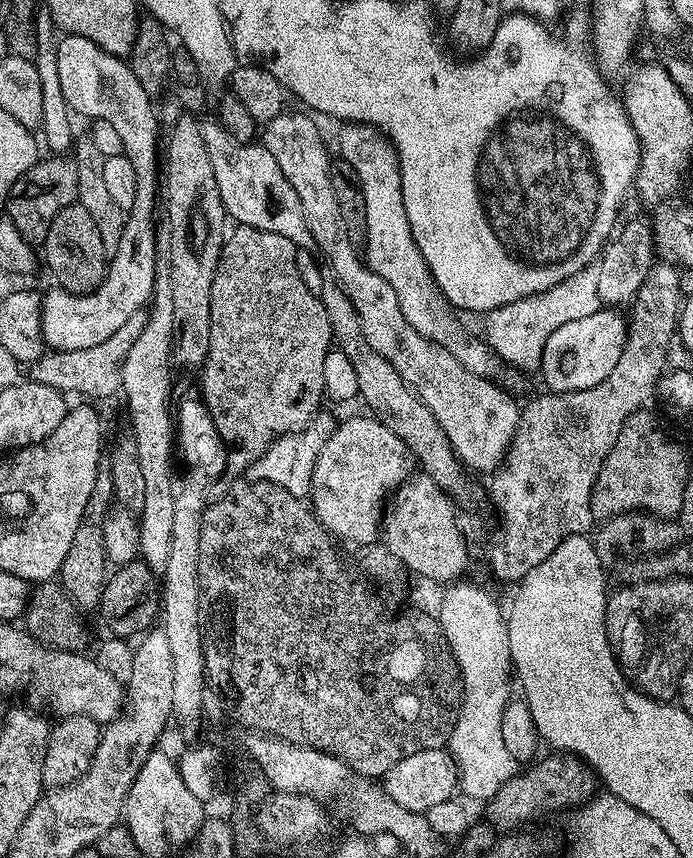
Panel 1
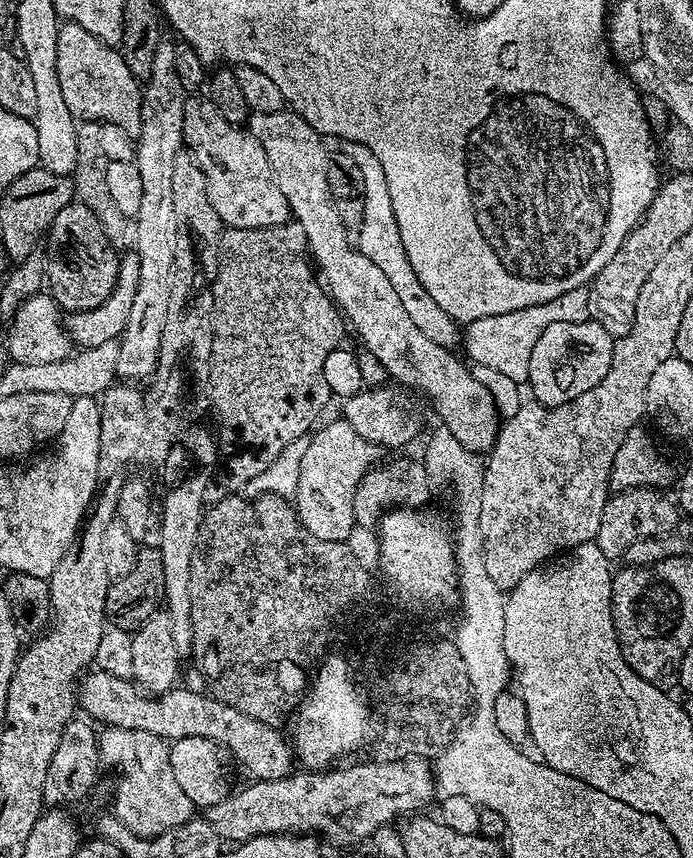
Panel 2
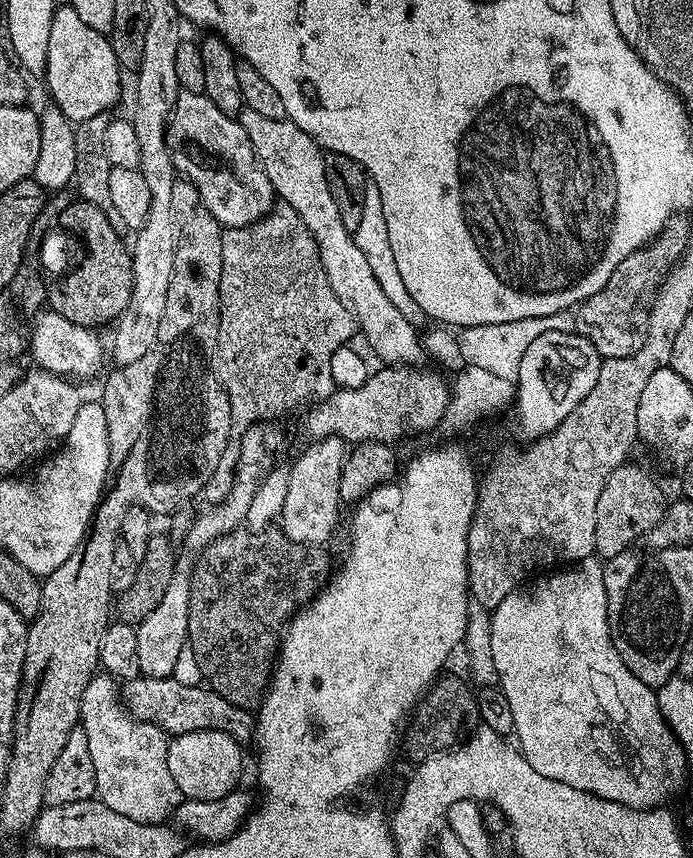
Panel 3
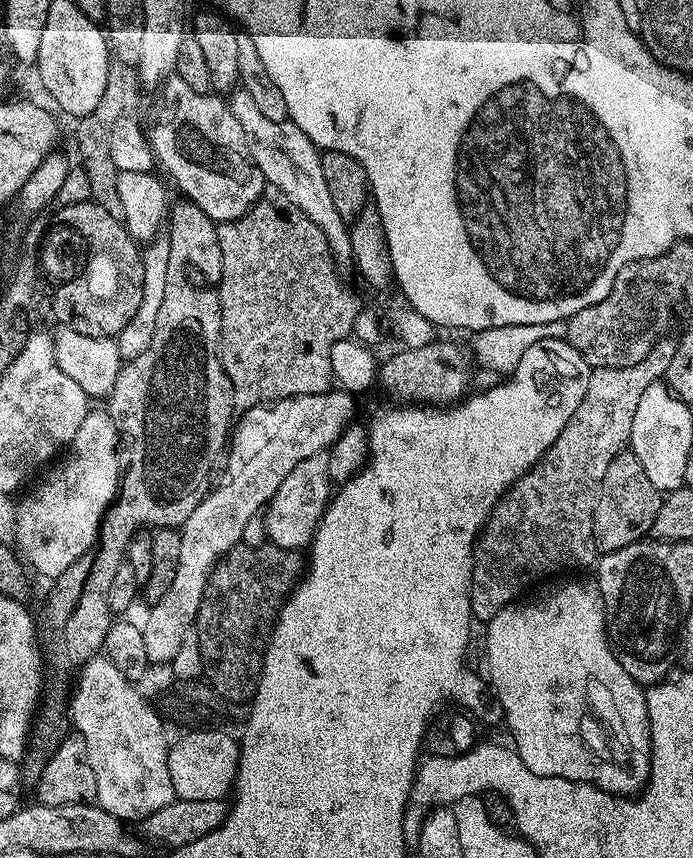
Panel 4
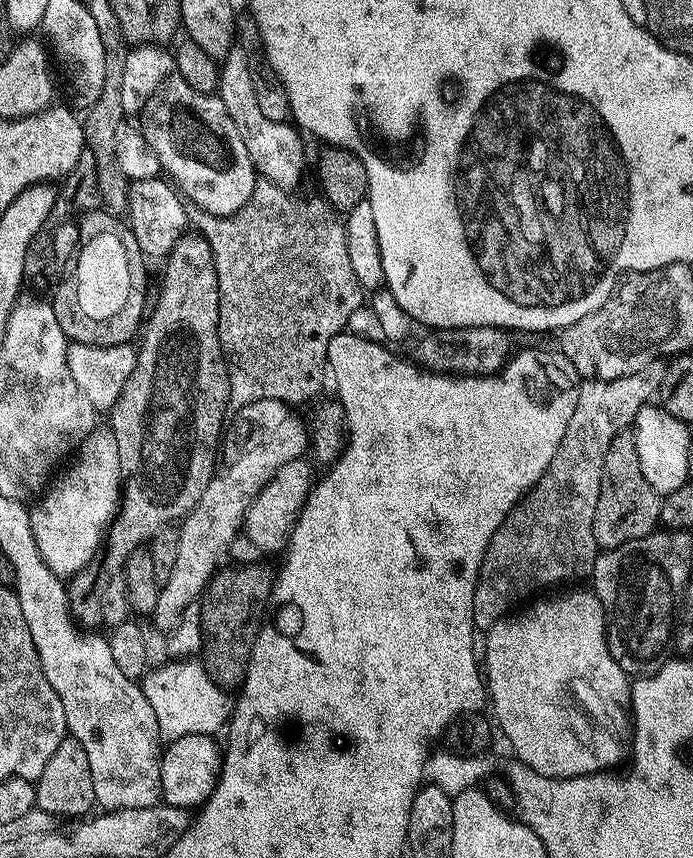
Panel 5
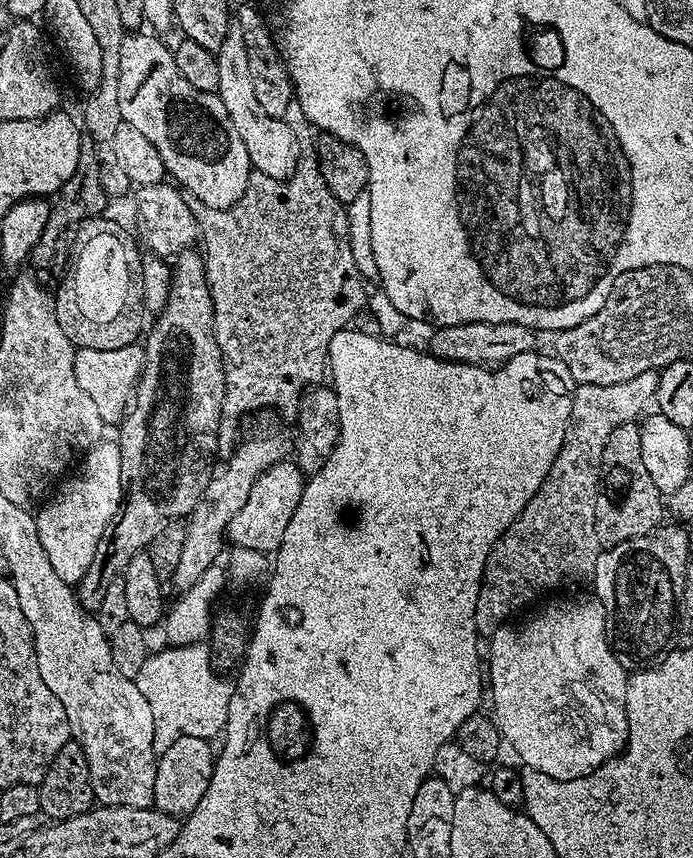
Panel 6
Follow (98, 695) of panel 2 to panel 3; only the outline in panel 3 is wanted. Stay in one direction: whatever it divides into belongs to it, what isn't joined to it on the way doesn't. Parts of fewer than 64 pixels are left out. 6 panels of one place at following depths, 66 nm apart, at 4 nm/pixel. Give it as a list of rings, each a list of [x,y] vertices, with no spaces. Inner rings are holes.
[[[143,674],[122,684],[122,699],[130,715],[150,722],[168,733],[169,737],[190,734],[194,730],[222,730],[241,742],[251,741],[254,736],[254,716],[247,708],[226,702],[222,694],[207,686],[184,686],[173,678],[159,680]]]

